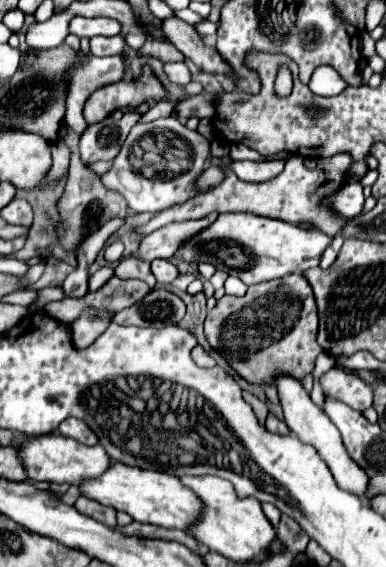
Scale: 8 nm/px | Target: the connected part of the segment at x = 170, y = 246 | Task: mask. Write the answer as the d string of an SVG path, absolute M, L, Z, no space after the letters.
M215 214L201 220L187 220L187 222L175 222L175 224L163 226L141 238L141 244L135 256L147 262L153 262L155 258L171 258L177 252L177 248L183 244L183 240L207 228L213 220L215 220Z

